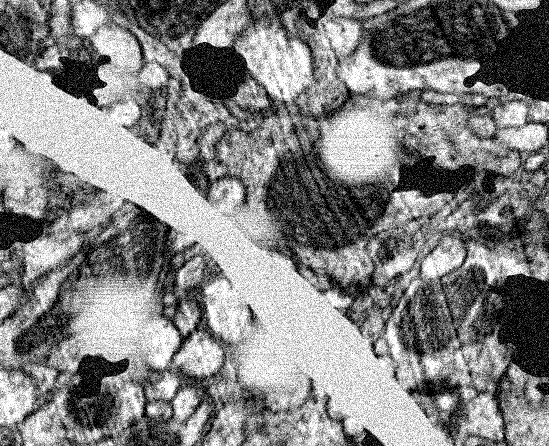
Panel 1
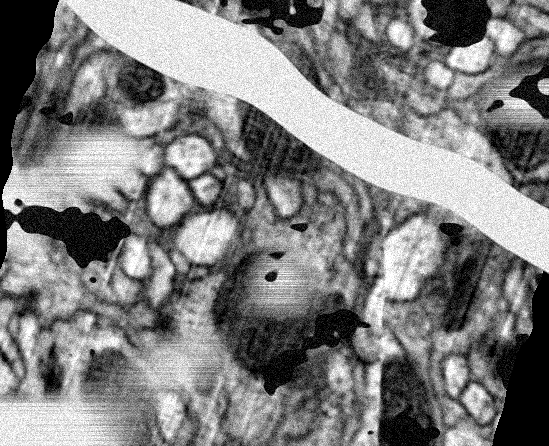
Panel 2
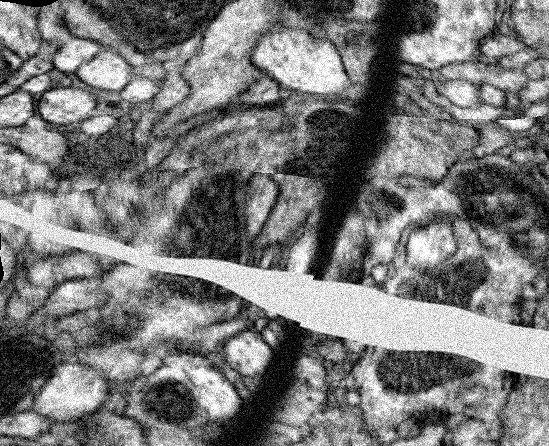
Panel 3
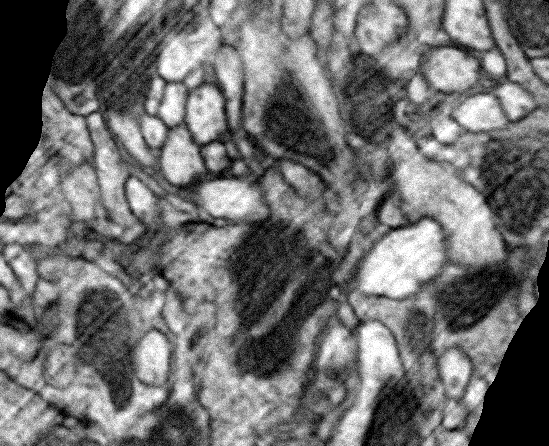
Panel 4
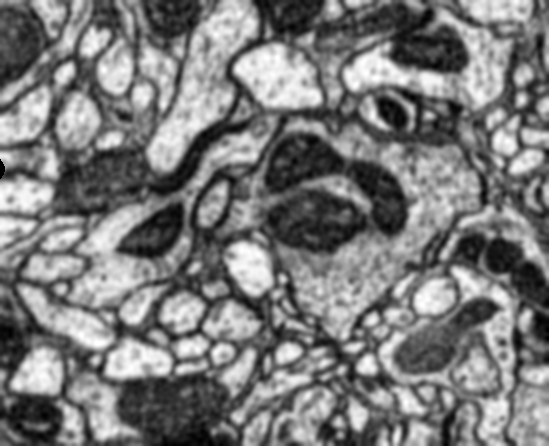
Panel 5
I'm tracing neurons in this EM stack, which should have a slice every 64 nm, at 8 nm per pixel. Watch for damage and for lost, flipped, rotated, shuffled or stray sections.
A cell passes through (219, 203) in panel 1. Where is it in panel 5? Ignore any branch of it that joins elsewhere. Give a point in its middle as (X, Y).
(213, 206)

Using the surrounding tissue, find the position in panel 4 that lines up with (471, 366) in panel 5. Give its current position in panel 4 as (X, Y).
(73, 365)

